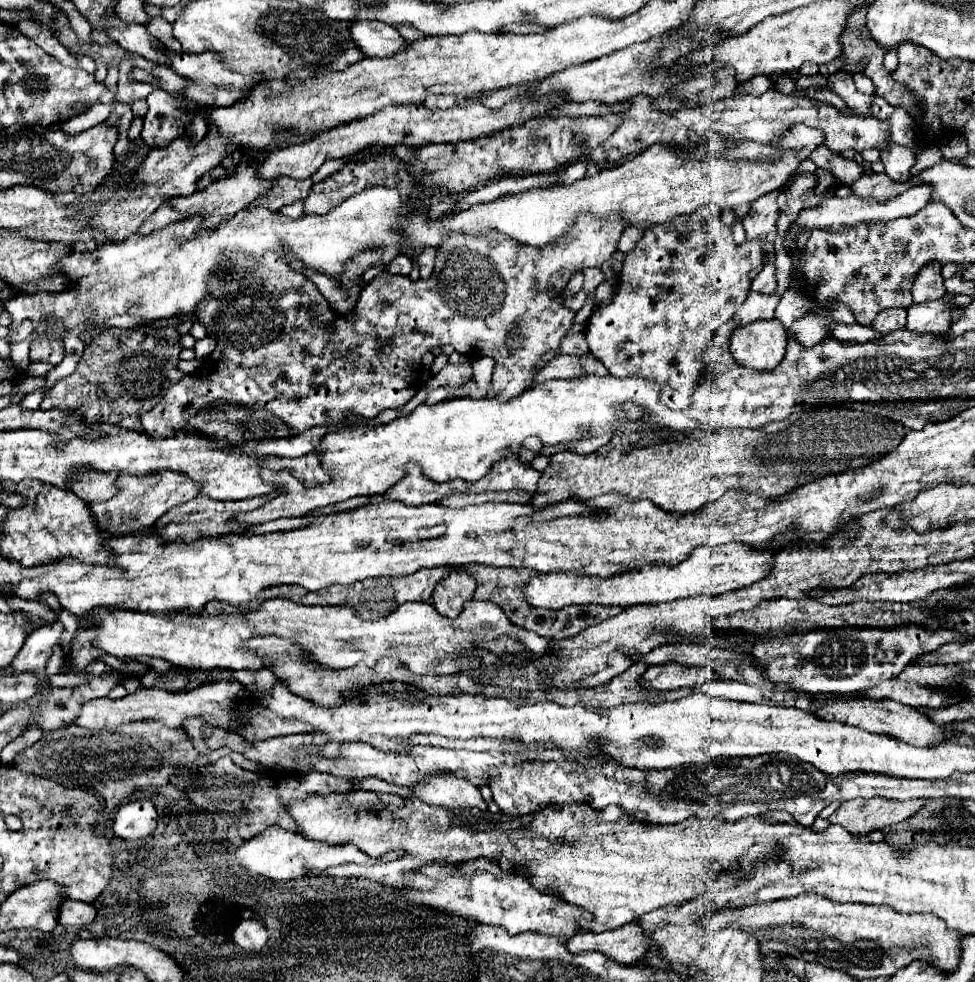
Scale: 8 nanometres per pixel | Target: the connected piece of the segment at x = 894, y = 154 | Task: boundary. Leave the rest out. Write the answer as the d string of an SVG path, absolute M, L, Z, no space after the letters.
M891 143L887 151L881 153L881 163L885 165L885 175L895 181L911 179L911 167L915 165L915 153L907 147Z

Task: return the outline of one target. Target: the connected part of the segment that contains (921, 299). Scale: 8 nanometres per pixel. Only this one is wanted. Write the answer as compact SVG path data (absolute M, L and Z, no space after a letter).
M923 267L913 283L913 303L927 303L931 299L945 297L941 267Z

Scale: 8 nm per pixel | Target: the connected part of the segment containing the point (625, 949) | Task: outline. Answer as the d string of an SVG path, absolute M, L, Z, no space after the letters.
M639 921L627 923L625 927L603 931L603 933L579 933L567 941L573 953L579 951L603 951L609 959L617 963L631 965L645 957L645 953L655 945L653 935L649 935Z

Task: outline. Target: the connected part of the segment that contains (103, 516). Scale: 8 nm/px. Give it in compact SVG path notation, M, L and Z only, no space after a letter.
M153 471L151 475L145 475L143 479L121 475L117 479L119 493L105 503L93 503L89 507L95 513L97 523L103 531L111 535L129 535L129 533L139 533L139 531L149 529L169 509L195 499L201 491L199 487L201 485L197 481L193 481L191 477L183 473L175 473L175 471Z

